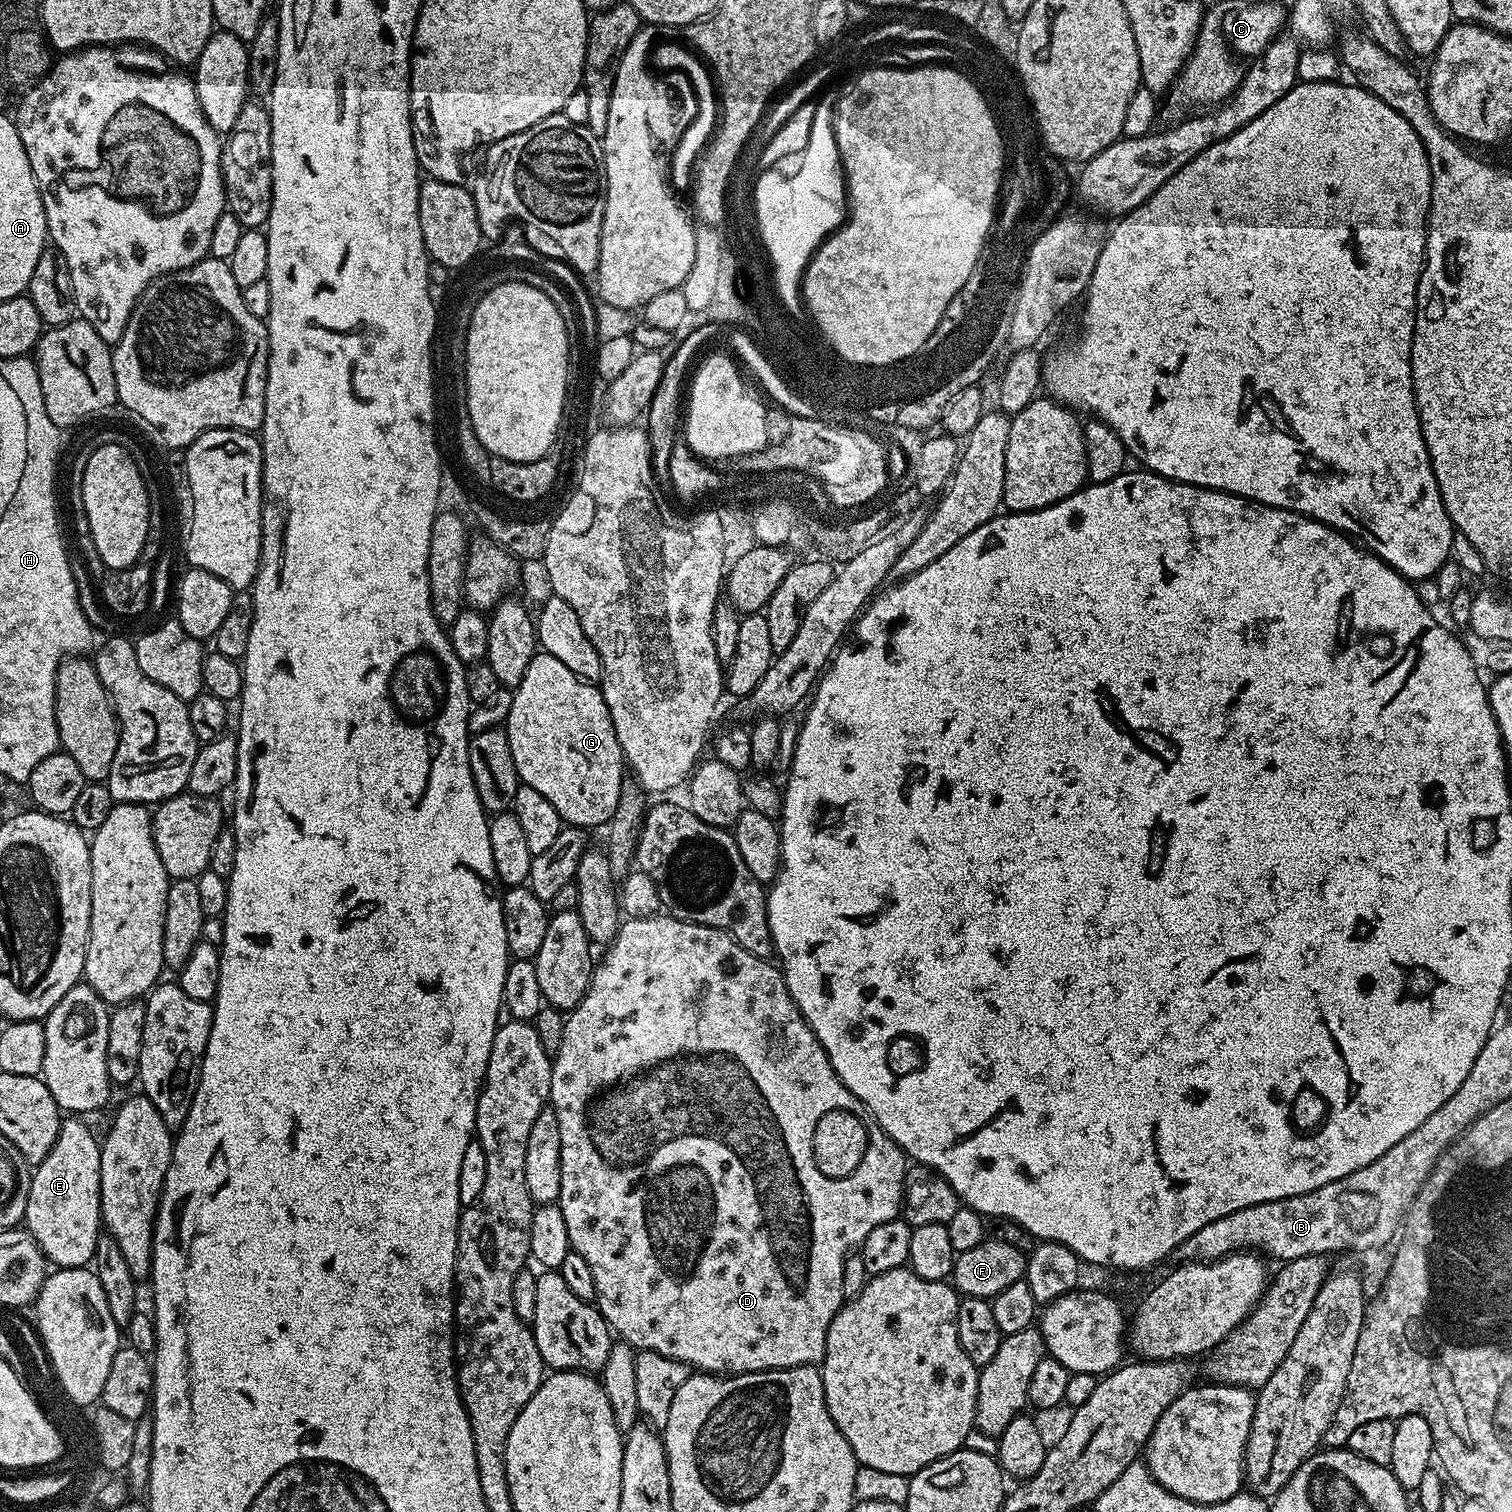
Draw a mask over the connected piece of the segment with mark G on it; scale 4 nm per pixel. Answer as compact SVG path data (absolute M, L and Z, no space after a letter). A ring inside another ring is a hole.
M540 650L512 696L506 731L521 781L547 798L565 825L585 830L607 825L618 805L626 765L603 691Z

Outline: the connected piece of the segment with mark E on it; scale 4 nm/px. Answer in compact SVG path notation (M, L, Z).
M68 1118L60 1125L60 1133L46 1158L35 1165L30 1182L30 1198L26 1198L23 1227L36 1239L44 1259L56 1268L83 1268L93 1263L96 1243L102 1235L100 1219L100 1150L101 1141L80 1118Z

